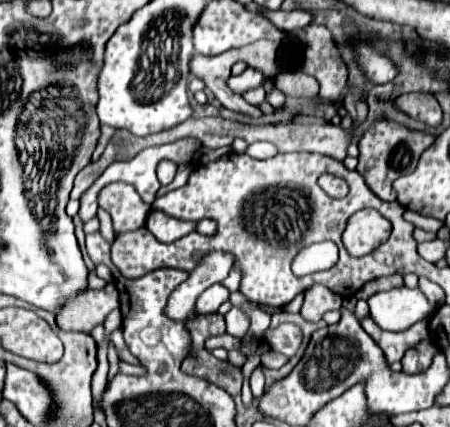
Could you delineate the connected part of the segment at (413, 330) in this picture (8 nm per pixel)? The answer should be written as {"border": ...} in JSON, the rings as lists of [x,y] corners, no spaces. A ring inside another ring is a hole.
{"border":[[[366,315],[364,319],[360,319],[360,325],[362,325],[362,329],[378,343],[378,347],[384,351],[388,363],[400,361],[402,355],[404,355],[408,349],[416,347],[422,339],[426,339],[426,337],[430,335],[426,321],[420,321],[420,323],[412,325],[410,329],[406,329],[406,331],[402,331],[402,333],[392,333],[392,331],[380,329],[380,327],[372,321],[370,315]]]}

